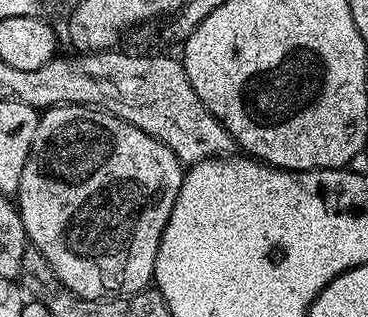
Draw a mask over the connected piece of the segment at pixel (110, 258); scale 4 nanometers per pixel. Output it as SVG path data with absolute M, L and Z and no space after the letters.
M55 105L38 118L36 139L32 139L32 151L28 151L28 163L24 163L24 175L16 194L16 212L22 217L29 244L42 252L44 259L48 259L54 276L61 279L78 297L101 301L108 297L140 293L154 280L154 260L158 254L160 239L164 235L164 227L178 198L183 176L183 162L158 138L140 131L127 121L121 121L105 109L89 105Z

